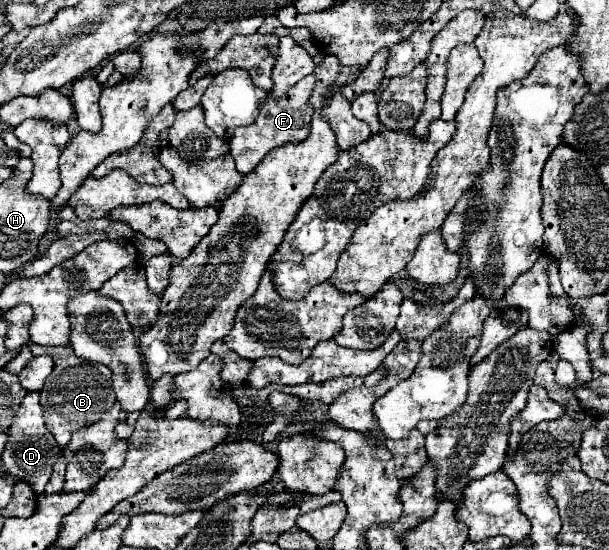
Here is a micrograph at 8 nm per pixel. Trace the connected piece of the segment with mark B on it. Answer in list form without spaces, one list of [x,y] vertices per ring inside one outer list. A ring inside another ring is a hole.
[[[31,344],[31,352],[35,356],[49,354],[55,360],[55,368],[51,376],[45,380],[45,386],[41,390],[41,406],[43,406],[43,416],[49,432],[55,436],[57,444],[65,448],[73,432],[77,432],[79,428],[91,426],[101,418],[103,412],[107,412],[115,404],[111,370],[105,364],[77,358],[69,346],[49,348],[49,346]]]

